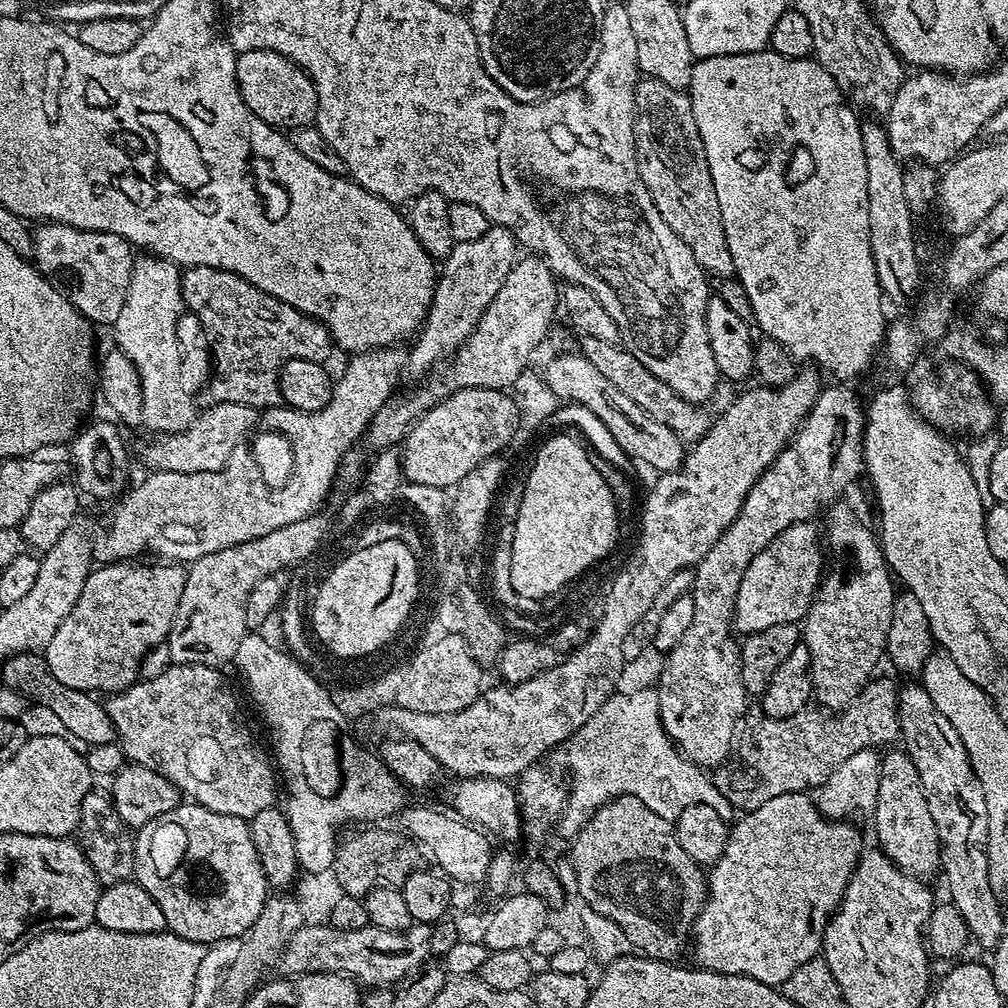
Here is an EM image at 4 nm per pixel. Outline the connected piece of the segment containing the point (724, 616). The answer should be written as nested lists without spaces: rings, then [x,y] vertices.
[[[839,383],[836,387],[825,387],[819,398],[817,398],[814,406],[810,410],[810,414],[804,420],[803,426],[799,428],[796,435],[793,436],[791,442],[782,450],[782,454],[778,454],[778,458],[770,465],[762,474],[762,478],[754,484],[746,496],[746,502],[742,502],[742,510],[738,514],[738,518],[734,518],[734,522],[730,522],[730,526],[722,534],[722,538],[718,538],[718,542],[714,542],[714,546],[710,546],[710,554],[706,554],[706,558],[702,558],[700,563],[694,569],[696,577],[692,580],[692,588],[690,588],[690,595],[694,598],[694,618],[692,619],[690,627],[686,630],[686,635],[678,641],[678,646],[674,646],[674,650],[667,653],[664,664],[664,669],[660,672],[660,684],[658,684],[658,691],[660,695],[661,704],[661,722],[665,727],[666,734],[679,748],[680,752],[684,754],[689,760],[696,765],[700,765],[705,770],[715,770],[725,763],[733,755],[734,744],[732,748],[732,739],[736,736],[736,723],[740,720],[740,715],[744,712],[744,707],[747,706],[750,700],[750,693],[745,690],[742,682],[742,674],[740,673],[740,644],[737,637],[734,635],[734,625],[732,619],[734,618],[734,606],[738,598],[738,590],[742,586],[742,574],[746,574],[746,566],[750,566],[750,562],[754,562],[754,558],[758,558],[758,554],[762,554],[762,550],[766,550],[766,546],[770,542],[774,542],[774,538],[778,538],[778,534],[782,534],[782,530],[786,530],[795,524],[803,524],[811,521],[812,516],[816,516],[825,511],[833,502],[839,501],[840,496],[852,483],[855,482],[859,476],[864,472],[864,429],[866,427],[866,408],[860,400],[856,397],[856,392],[847,383]]]

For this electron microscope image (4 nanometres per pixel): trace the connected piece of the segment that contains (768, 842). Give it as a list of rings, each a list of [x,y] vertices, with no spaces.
[[[808,792],[778,794],[753,812],[744,812],[731,825],[722,858],[707,873],[708,898],[690,937],[693,961],[706,972],[749,976],[773,986],[786,982],[802,962],[821,955],[828,920],[840,904],[861,851],[860,832],[852,822],[821,816]]]

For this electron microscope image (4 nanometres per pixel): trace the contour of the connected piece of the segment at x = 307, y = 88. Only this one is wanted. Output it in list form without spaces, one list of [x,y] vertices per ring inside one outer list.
[[[261,48],[239,53],[236,58],[236,86],[246,106],[250,106],[250,110],[271,128],[287,130],[312,124],[316,119],[318,98],[311,76],[282,54]]]

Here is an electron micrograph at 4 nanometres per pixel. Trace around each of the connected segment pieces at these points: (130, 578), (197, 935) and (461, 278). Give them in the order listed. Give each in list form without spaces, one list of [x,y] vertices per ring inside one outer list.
[[[113,562],[97,567],[89,572],[86,578],[86,586],[82,586],[82,594],[78,594],[78,602],[74,602],[74,610],[70,610],[70,614],[66,614],[66,622],[62,622],[62,626],[58,626],[54,638],[50,638],[50,642],[42,650],[45,662],[49,666],[49,672],[62,682],[62,686],[72,687],[74,690],[88,692],[91,694],[115,694],[123,692],[129,688],[131,684],[135,684],[141,675],[140,663],[144,660],[144,655],[151,650],[155,644],[163,645],[168,639],[168,631],[174,622],[174,614],[178,610],[178,602],[182,598],[182,586],[184,585],[185,569],[176,562],[152,562],[156,564],[140,564],[144,562]]]
[[[181,802],[174,810],[162,814],[162,818],[146,822],[146,826],[135,833],[135,838],[134,879],[142,885],[146,894],[150,894],[150,898],[154,898],[154,902],[158,902],[158,906],[162,906],[162,914],[168,923],[167,931],[186,938],[192,944],[211,946],[219,940],[235,940],[250,930],[254,922],[258,922],[258,914],[262,914],[262,906],[269,898],[270,889],[258,850],[254,850],[248,821],[206,810],[195,802]]]
[[[501,224],[489,226],[478,242],[462,242],[453,246],[439,269],[436,292],[432,295],[428,315],[415,337],[416,346],[408,352],[406,372],[409,377],[426,375],[443,356],[451,357],[467,342],[486,306],[494,302],[494,294],[502,290],[502,282],[506,282],[515,266],[518,259],[516,248],[518,241],[515,234]]]

